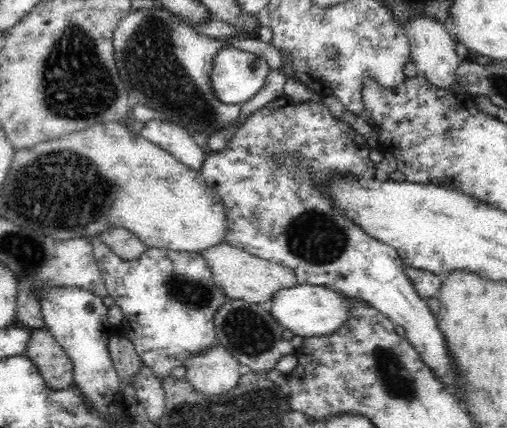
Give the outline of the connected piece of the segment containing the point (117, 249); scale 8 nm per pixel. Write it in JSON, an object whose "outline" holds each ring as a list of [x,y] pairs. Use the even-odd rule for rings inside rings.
{"outline":[[[121,227],[109,228],[98,234],[101,242],[123,261],[139,259],[147,249],[134,233]]]}

